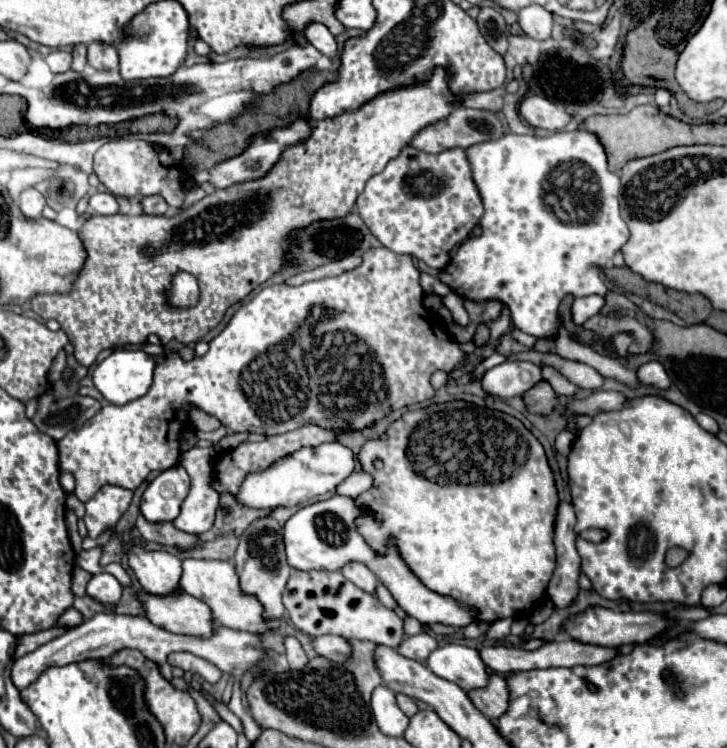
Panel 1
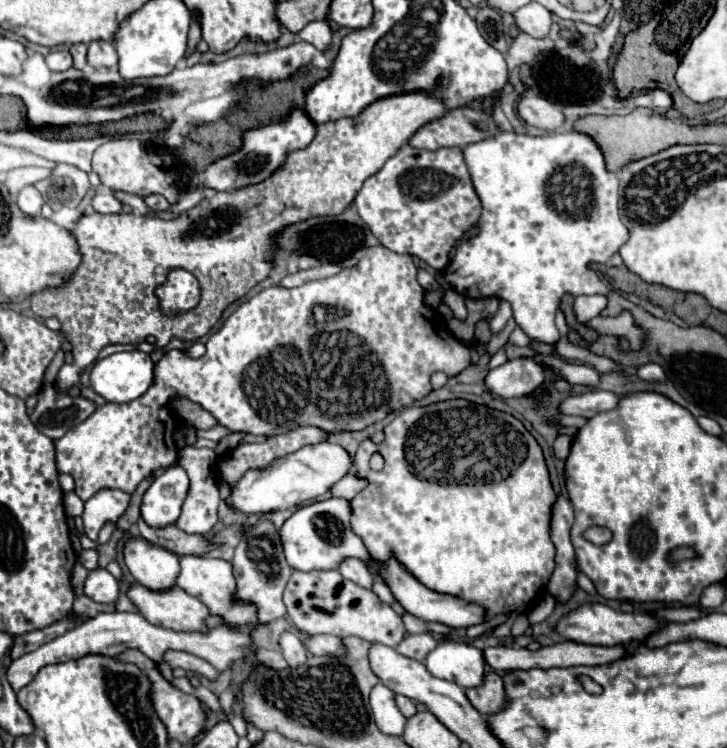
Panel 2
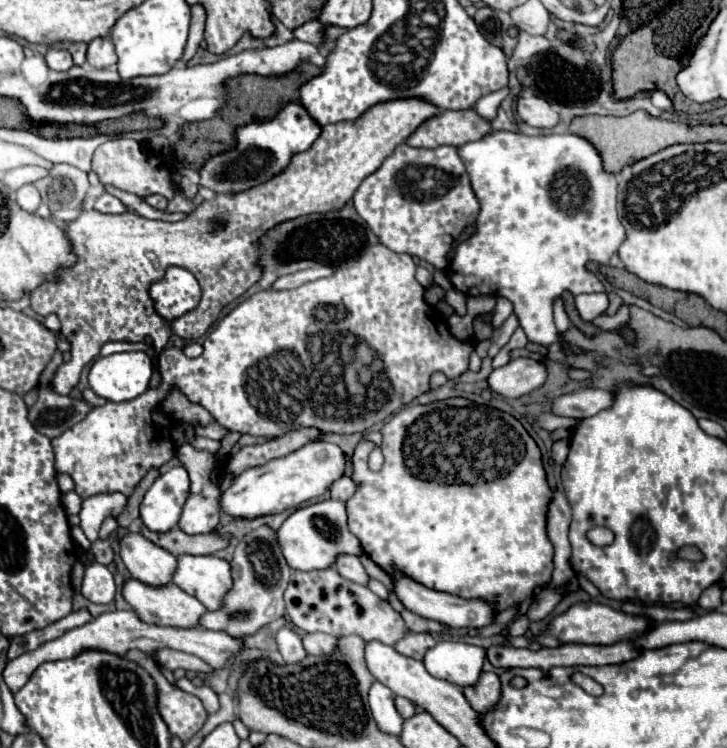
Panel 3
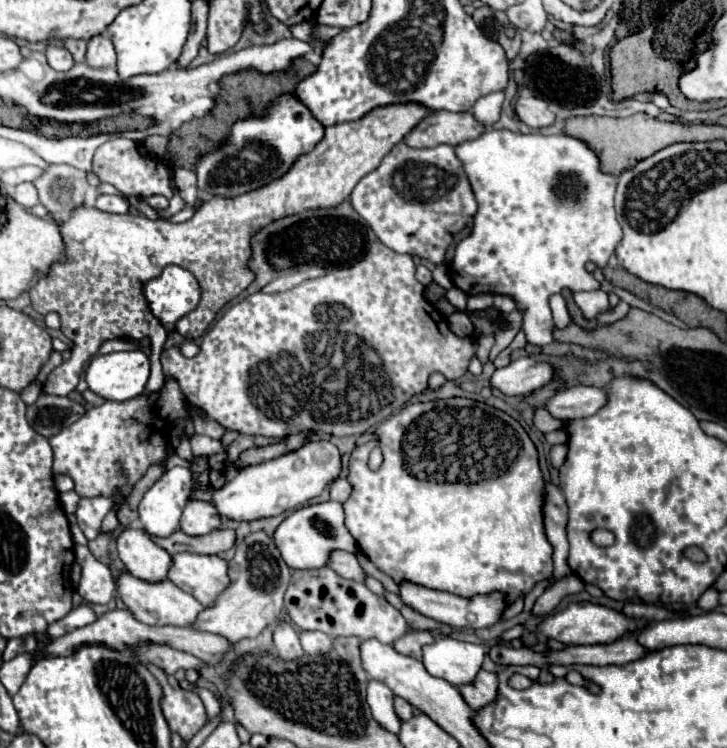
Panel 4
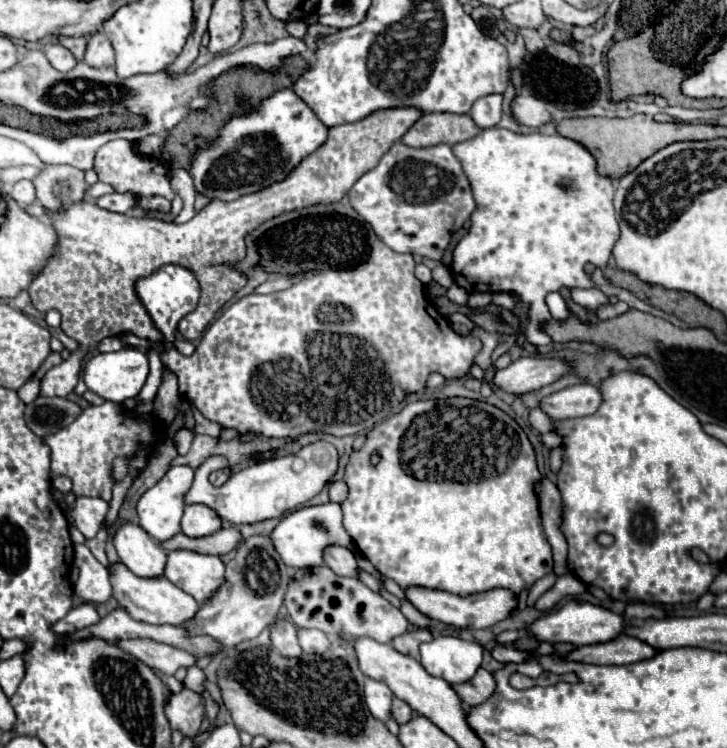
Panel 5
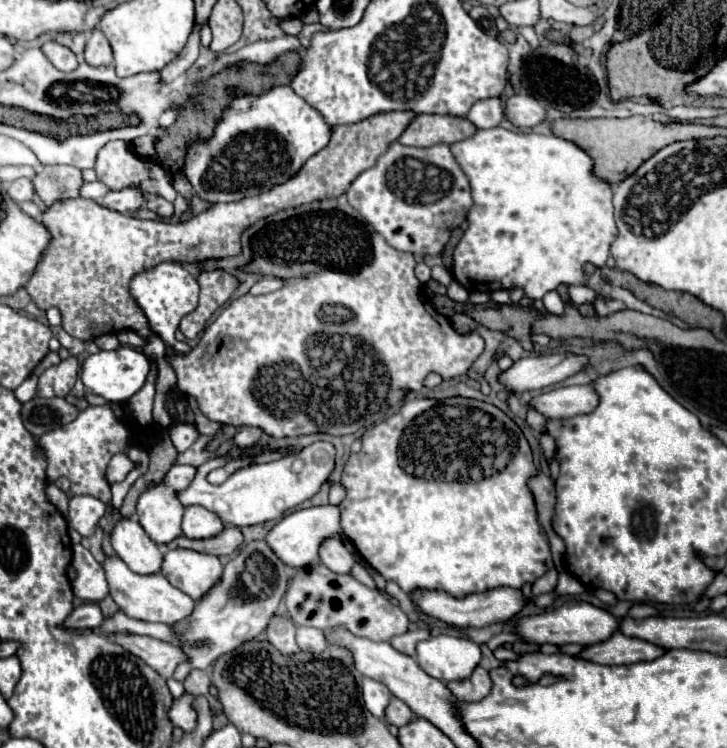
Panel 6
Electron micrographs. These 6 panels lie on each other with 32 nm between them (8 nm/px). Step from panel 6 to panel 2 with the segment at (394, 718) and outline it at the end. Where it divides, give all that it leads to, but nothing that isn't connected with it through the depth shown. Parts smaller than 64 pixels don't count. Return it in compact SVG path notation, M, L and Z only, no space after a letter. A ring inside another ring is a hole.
M396 696L396 704L398 704L400 712L402 712L406 718L410 718L410 716L416 714L416 704L414 704L412 700L408 700L406 696Z

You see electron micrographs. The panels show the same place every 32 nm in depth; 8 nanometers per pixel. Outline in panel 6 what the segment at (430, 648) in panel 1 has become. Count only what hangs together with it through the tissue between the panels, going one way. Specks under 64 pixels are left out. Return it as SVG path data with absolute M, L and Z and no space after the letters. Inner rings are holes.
M412 628L400 636L394 636L390 640L390 644L402 652L402 654L408 654L408 656L416 656L416 644L420 640L428 640L430 638L430 630L428 628Z

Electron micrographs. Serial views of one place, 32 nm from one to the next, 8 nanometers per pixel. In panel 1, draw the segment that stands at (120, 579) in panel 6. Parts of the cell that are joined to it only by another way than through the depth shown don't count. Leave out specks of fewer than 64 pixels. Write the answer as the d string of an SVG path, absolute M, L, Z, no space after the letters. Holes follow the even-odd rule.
M140 590L138 600L148 620L168 632L184 636L212 636L216 630L216 622L208 604L184 592L172 596L152 596Z

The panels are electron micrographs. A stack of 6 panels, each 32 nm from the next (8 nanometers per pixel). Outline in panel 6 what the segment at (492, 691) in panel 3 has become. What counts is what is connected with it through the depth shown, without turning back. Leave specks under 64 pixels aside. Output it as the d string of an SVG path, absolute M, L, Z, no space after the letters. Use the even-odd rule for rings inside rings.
M478 666L468 680L448 682L448 688L460 702L476 702L488 696L488 692L492 690L492 680L490 674Z

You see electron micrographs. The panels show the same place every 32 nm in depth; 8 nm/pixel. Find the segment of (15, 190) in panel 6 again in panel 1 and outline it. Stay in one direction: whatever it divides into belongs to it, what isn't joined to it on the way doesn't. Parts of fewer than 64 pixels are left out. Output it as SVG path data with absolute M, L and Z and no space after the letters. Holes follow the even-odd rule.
M28 188L28 190L24 190L20 194L18 206L20 206L20 210L22 210L24 216L28 216L30 220L34 220L34 218L40 218L42 216L42 210L46 206L46 200L44 200L44 196L38 190Z

